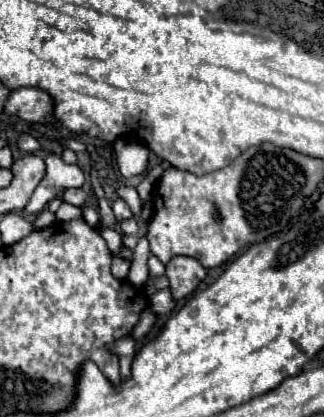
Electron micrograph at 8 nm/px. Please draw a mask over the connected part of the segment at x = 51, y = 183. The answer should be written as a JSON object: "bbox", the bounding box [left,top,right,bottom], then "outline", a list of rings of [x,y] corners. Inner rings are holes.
{"bbox":[23,154,85,214],"outline":[[[49,154],[45,158],[45,164],[47,164],[47,174],[41,180],[41,184],[35,188],[27,208],[23,210],[25,214],[39,214],[53,200],[53,196],[65,190],[65,186],[81,188],[85,182],[85,176],[79,166],[63,164],[63,160],[55,154]]]}

